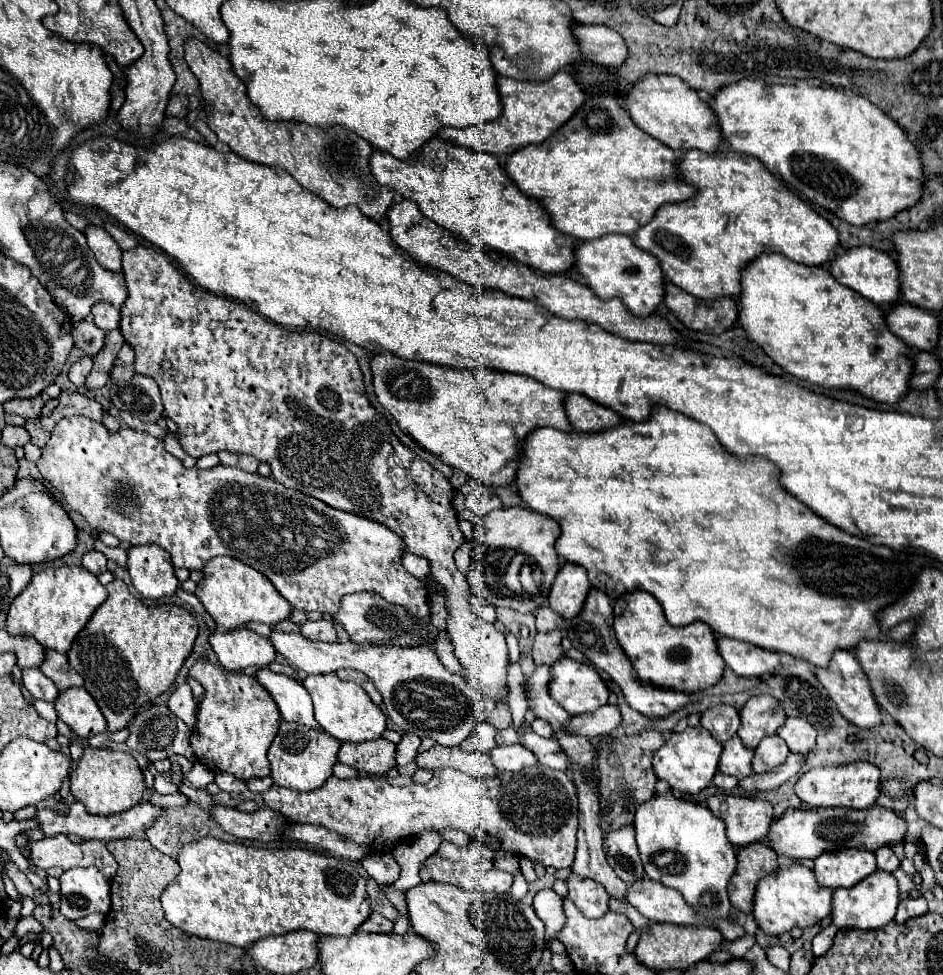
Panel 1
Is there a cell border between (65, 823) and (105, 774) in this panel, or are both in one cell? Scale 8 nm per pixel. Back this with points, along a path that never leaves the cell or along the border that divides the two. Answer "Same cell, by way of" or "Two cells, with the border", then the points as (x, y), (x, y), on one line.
Two cells, with the border (75, 801), (83, 804), (87, 812), (94, 815), (120, 814), (145, 801)

